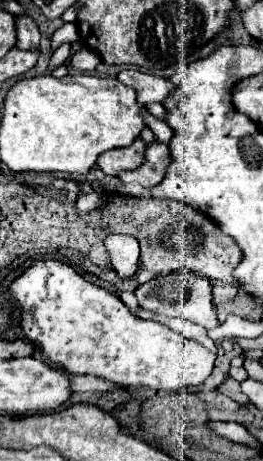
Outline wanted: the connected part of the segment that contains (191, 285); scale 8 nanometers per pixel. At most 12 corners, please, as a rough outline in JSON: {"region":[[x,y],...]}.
{"region":[[188,268],[138,286],[144,310],[218,326],[212,282]]}

